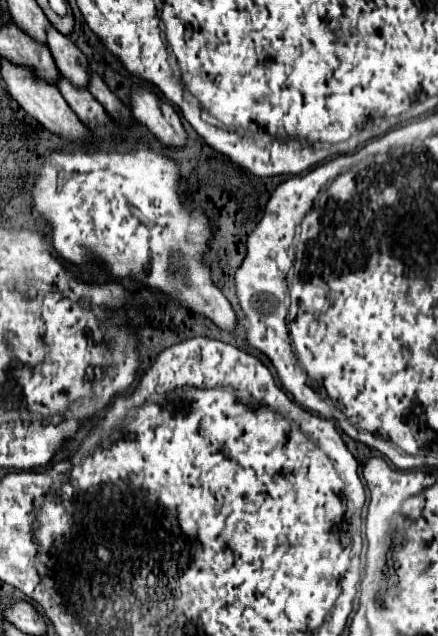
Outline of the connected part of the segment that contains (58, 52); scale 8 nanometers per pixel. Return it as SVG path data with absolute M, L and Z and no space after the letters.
M54 25L46 27L46 43L56 61L56 67L64 77L70 77L76 85L88 85L88 61L84 53Z

